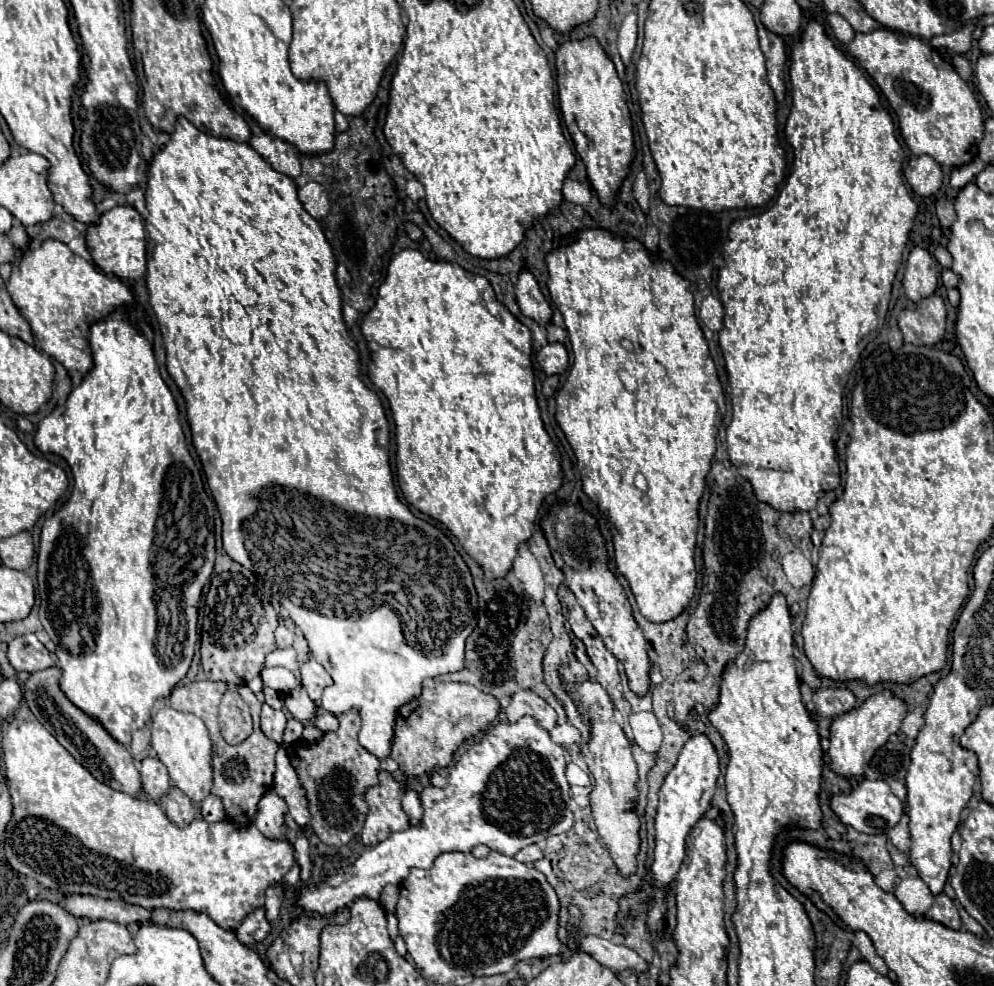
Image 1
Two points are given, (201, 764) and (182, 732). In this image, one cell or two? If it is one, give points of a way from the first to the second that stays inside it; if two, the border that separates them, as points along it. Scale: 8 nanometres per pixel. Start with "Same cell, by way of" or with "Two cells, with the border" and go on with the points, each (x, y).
Same cell, by way of (201, 751)

